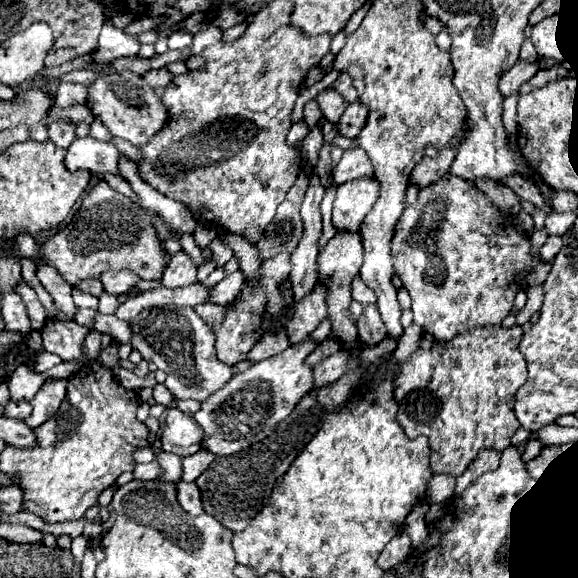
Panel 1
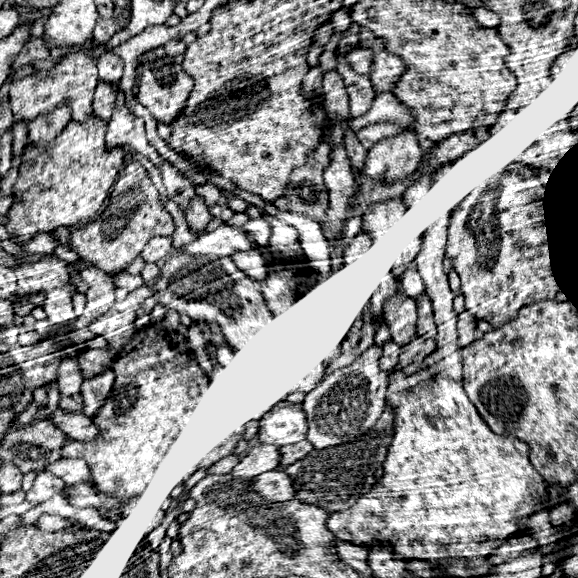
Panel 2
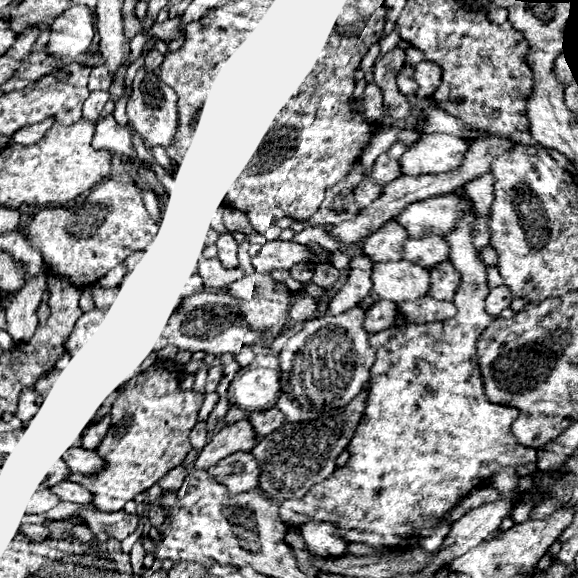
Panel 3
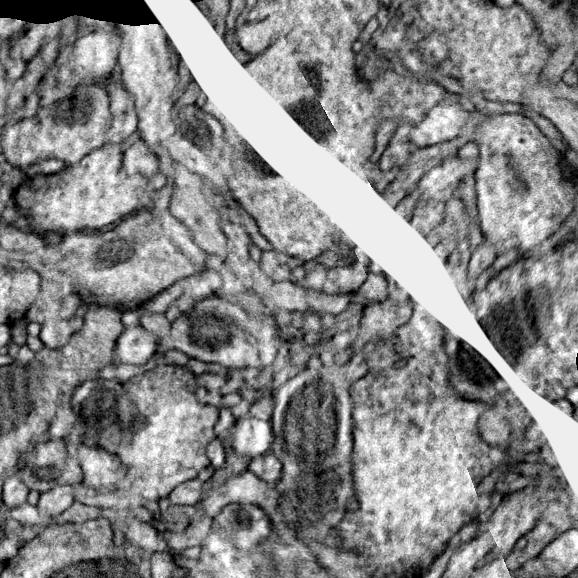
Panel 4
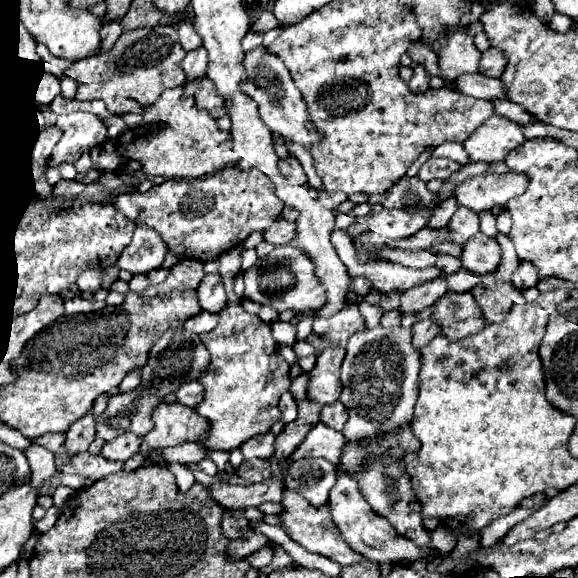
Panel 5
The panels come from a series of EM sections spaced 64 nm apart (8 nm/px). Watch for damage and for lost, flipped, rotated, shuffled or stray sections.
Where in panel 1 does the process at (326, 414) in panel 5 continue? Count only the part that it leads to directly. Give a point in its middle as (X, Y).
(193, 465)

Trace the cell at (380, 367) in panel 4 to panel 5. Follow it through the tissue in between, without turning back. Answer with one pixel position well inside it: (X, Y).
(459, 314)

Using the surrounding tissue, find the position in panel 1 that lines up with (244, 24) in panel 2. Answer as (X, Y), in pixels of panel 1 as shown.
(236, 61)

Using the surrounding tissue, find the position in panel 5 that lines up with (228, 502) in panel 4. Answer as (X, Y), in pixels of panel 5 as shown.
(302, 455)

